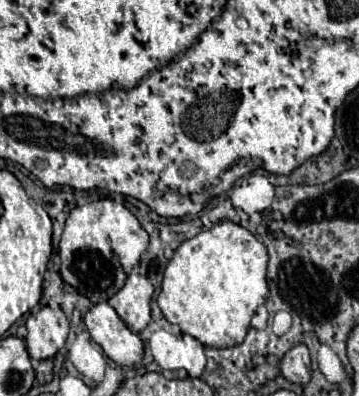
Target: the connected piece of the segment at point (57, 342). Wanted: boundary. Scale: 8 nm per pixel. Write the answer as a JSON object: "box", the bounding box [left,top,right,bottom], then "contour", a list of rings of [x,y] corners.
{"box":[27,306,69,360],"contour":[[[45,306],[39,312],[27,318],[27,352],[35,360],[53,358],[67,340],[69,320],[61,312],[61,308]]]}

